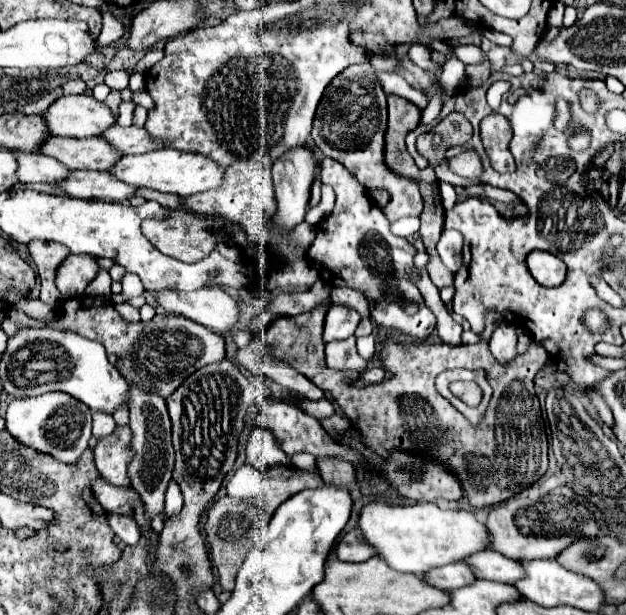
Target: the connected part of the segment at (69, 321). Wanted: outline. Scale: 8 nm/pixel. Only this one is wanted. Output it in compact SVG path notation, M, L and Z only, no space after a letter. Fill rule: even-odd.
M84 295L80 299L64 301L62 315L58 321L52 323L52 327L60 331L74 331L86 339L102 343L108 353L114 353L118 357L116 367L128 383L162 399L168 399L194 371L226 357L222 335L206 329L204 325L194 323L188 317L156 315L150 323L130 323L120 317L120 313L110 301L98 297L94 299Z

